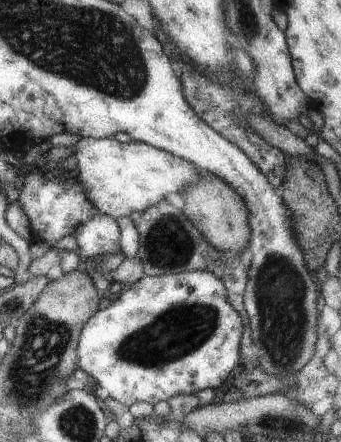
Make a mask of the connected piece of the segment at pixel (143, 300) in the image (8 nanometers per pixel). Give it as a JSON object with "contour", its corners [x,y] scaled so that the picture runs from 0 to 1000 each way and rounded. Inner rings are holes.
{"contour":[[[557,611],[487,622],[425,622],[396,643],[370,649],[355,667],[328,672],[326,692],[305,697],[305,701],[290,701],[290,706],[282,706],[282,710],[249,731],[226,785],[226,833],[240,835],[270,851],[287,873],[317,885],[317,894],[323,894],[326,900],[375,921],[402,907],[425,907],[446,916],[472,905],[493,910],[493,905],[513,894],[569,891],[601,878],[633,880],[645,876],[663,862],[663,855],[686,839],[686,833],[701,833],[701,819],[710,817],[704,783],[713,747],[704,710],[677,692],[666,670],[666,654],[648,633],[625,618],[592,611]]]}

